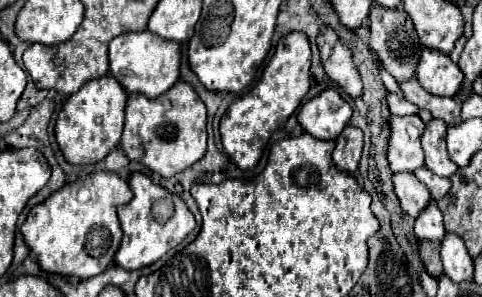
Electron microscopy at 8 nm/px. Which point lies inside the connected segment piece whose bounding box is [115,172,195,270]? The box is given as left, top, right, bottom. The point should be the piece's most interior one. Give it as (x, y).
(145, 239)

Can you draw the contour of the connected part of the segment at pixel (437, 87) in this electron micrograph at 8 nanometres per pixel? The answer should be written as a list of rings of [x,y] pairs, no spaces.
[[[427,48],[421,52],[417,80],[427,92],[433,92],[433,96],[455,98],[461,90],[463,78],[465,76],[461,76],[459,66],[453,64],[449,56]]]

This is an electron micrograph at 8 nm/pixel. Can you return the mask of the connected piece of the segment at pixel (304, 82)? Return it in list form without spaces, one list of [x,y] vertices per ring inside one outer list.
[[[291,32],[283,36],[277,42],[275,54],[265,66],[261,80],[253,86],[249,94],[235,100],[225,112],[225,116],[221,118],[219,130],[221,130],[223,148],[229,154],[231,162],[237,164],[241,170],[253,170],[257,166],[273,132],[285,126],[289,116],[297,110],[297,106],[309,92],[311,86],[309,66],[311,66],[311,48],[307,36],[301,32]]]

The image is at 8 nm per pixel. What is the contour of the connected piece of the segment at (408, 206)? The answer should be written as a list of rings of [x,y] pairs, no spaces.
[[[395,174],[393,184],[403,212],[407,212],[411,218],[417,218],[429,206],[429,190],[413,174]]]

